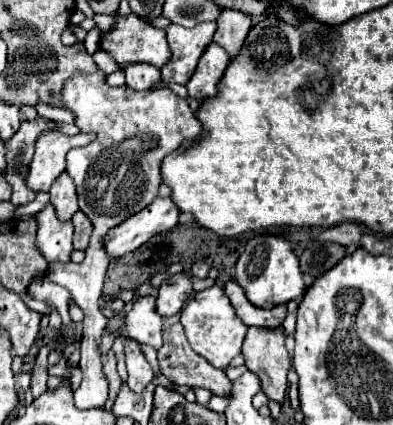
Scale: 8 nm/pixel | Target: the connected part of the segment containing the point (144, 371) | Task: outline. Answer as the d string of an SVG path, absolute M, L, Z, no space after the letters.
M126 339L124 343L124 355L126 355L126 367L128 367L128 387L134 393L142 393L146 385L152 381L152 367L146 361L140 345L132 339Z

